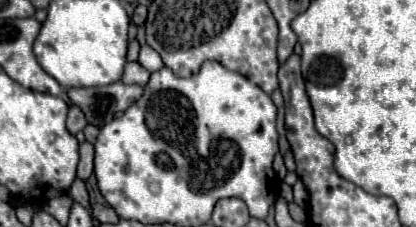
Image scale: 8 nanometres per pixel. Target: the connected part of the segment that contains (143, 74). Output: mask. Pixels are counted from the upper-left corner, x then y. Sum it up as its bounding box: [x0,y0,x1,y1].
[122,61,150,87]

